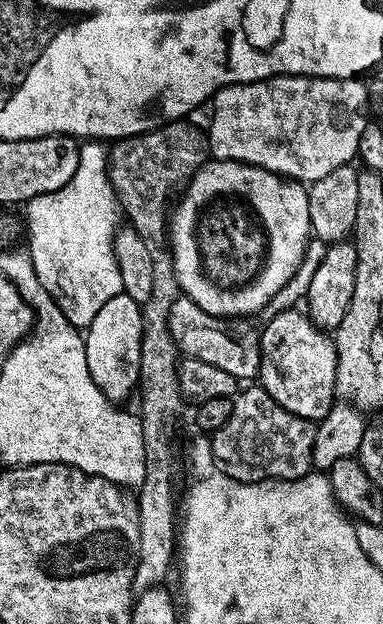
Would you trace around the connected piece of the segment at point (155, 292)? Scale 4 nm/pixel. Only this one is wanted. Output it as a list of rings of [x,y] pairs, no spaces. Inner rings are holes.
[[[188,121],[163,123],[155,131],[146,131],[143,135],[130,135],[128,139],[116,140],[108,148],[107,162],[109,164],[109,180],[113,192],[117,195],[123,215],[128,226],[133,227],[140,240],[146,245],[148,256],[151,257],[152,288],[151,295],[141,309],[142,333],[139,345],[139,396],[141,395],[141,410],[139,416],[142,423],[142,433],[139,442],[144,446],[146,457],[146,472],[139,480],[141,492],[136,492],[137,512],[139,513],[139,545],[137,546],[137,565],[133,578],[133,590],[140,593],[152,587],[162,586],[169,575],[169,566],[174,566],[175,552],[179,547],[179,509],[173,505],[173,466],[177,463],[177,455],[173,452],[173,426],[177,423],[177,414],[183,408],[181,390],[177,380],[177,364],[179,352],[175,341],[169,332],[167,317],[171,313],[171,301],[179,294],[177,280],[173,278],[173,253],[169,245],[170,204],[165,204],[169,191],[180,188],[188,183],[197,168],[207,159],[207,135],[202,128]]]

